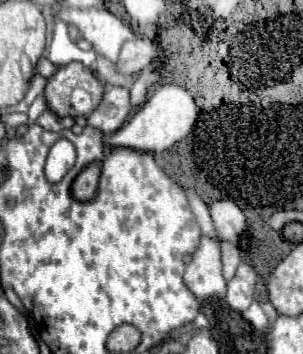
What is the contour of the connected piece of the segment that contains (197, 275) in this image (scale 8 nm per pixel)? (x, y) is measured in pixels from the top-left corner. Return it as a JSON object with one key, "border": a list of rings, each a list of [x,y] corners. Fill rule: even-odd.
{"border":[[[202,235],[198,249],[192,253],[192,261],[186,267],[184,283],[198,299],[226,295],[226,281],[222,277],[222,259],[218,241]]]}

